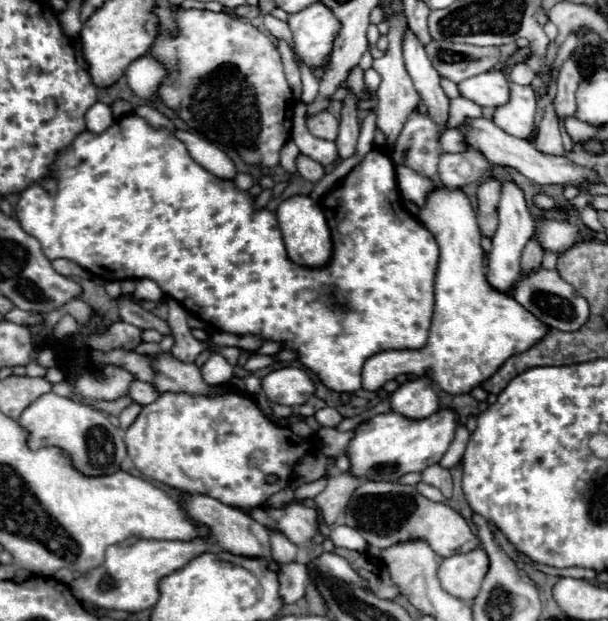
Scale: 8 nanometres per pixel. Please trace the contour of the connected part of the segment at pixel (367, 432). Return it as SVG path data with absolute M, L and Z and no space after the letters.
M441 409L427 419L411 421L399 413L383 413L373 419L359 423L355 435L349 441L347 457L351 461L349 473L359 479L369 481L397 481L411 471L423 471L429 465L439 463L439 459L449 449L457 429L457 417L451 409Z

